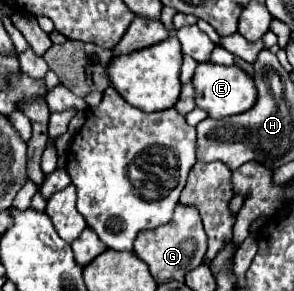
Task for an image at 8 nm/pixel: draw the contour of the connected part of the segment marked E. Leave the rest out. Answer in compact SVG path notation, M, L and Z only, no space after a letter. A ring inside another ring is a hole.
M203 62L197 66L193 82L197 92L197 106L205 108L211 118L243 114L257 102L257 88L253 78L247 72L243 72L239 66L219 66L219 64Z

